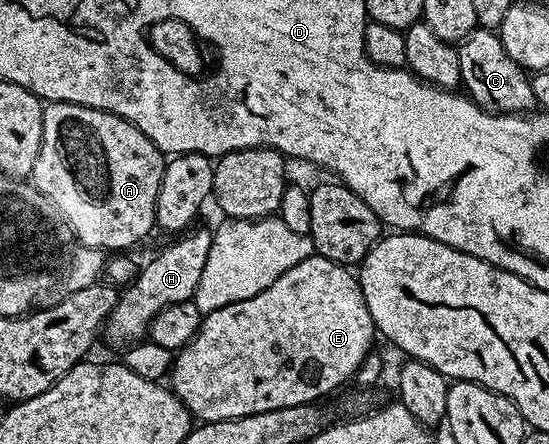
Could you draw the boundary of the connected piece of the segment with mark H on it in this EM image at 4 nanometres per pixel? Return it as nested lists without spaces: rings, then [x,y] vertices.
[[[207,227],[197,228],[186,231],[184,235],[174,244],[169,244],[149,265],[142,267],[137,273],[137,281],[124,289],[117,297],[117,305],[111,310],[109,319],[103,325],[103,340],[109,344],[114,344],[118,350],[124,350],[131,344],[139,344],[146,339],[149,334],[149,329],[153,327],[154,320],[158,314],[175,302],[187,302],[192,300],[195,290],[199,286],[199,278],[203,278],[203,266],[207,266],[207,254],[211,254],[211,242],[213,241],[212,231]]]

